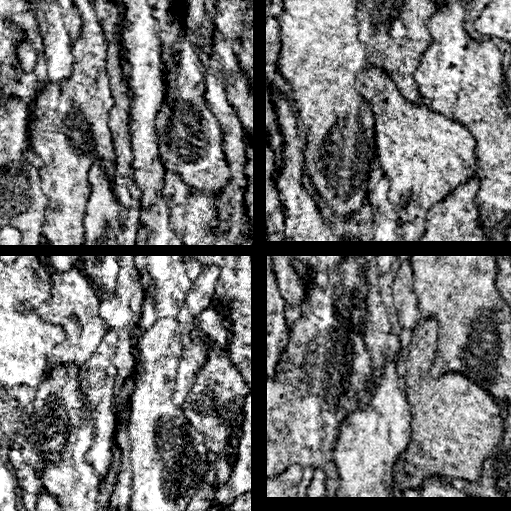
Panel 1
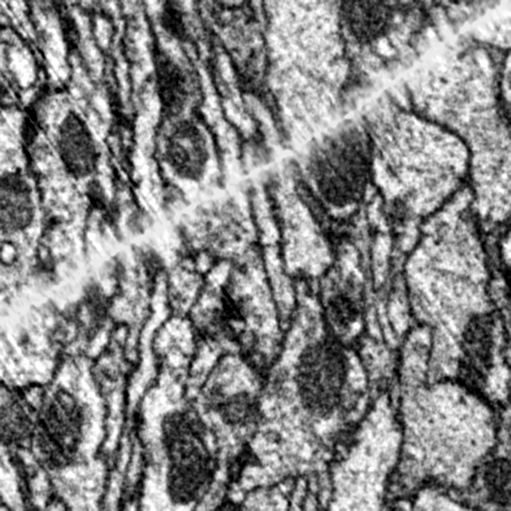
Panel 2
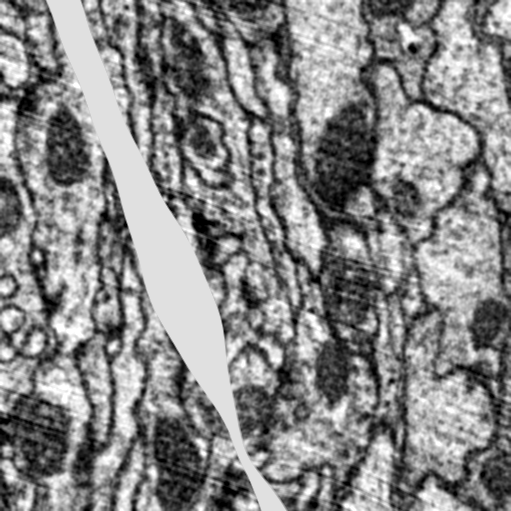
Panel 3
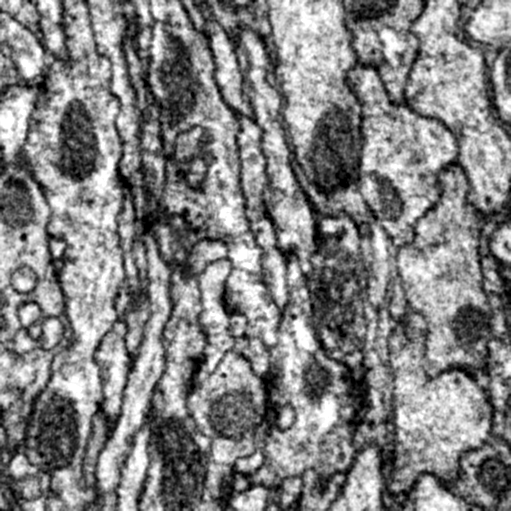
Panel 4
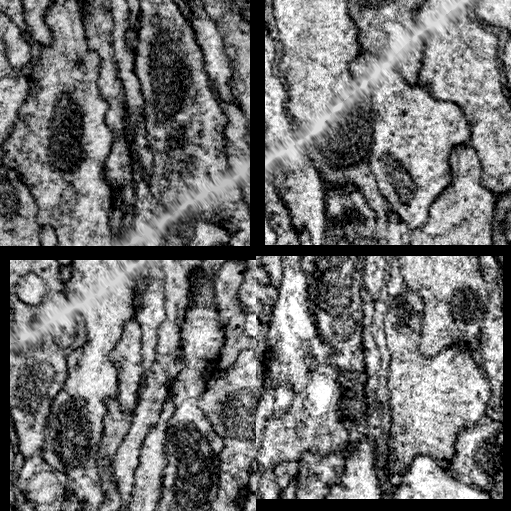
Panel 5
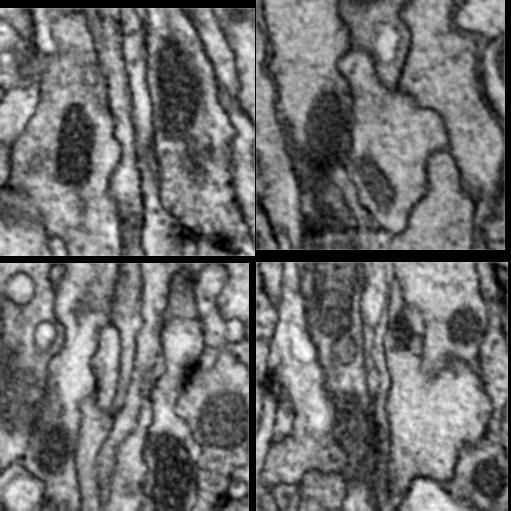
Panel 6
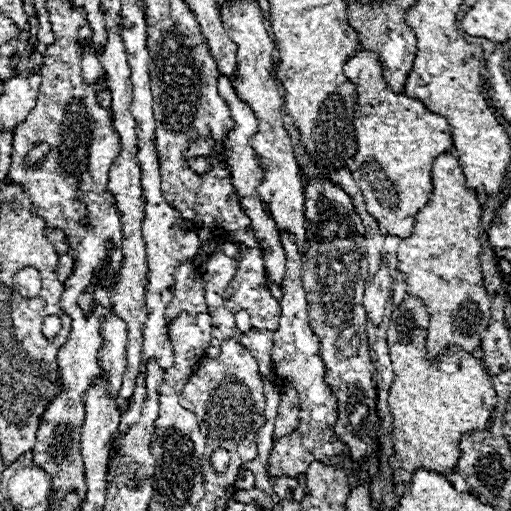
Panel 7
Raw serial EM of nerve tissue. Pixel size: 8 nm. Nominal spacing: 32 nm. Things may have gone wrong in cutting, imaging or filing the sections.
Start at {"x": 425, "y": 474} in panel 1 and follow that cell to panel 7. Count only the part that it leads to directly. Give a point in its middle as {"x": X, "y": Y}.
{"x": 433, "y": 402}

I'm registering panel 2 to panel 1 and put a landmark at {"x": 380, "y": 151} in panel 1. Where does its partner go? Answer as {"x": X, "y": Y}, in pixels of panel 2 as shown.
{"x": 375, "y": 163}

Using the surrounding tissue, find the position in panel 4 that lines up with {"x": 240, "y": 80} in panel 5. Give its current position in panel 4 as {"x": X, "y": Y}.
{"x": 251, "y": 86}

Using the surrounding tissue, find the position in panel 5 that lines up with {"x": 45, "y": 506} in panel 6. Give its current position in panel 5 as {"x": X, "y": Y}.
{"x": 67, "y": 500}

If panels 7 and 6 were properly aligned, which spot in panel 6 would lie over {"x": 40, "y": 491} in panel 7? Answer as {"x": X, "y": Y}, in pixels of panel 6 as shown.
{"x": 33, "y": 498}

